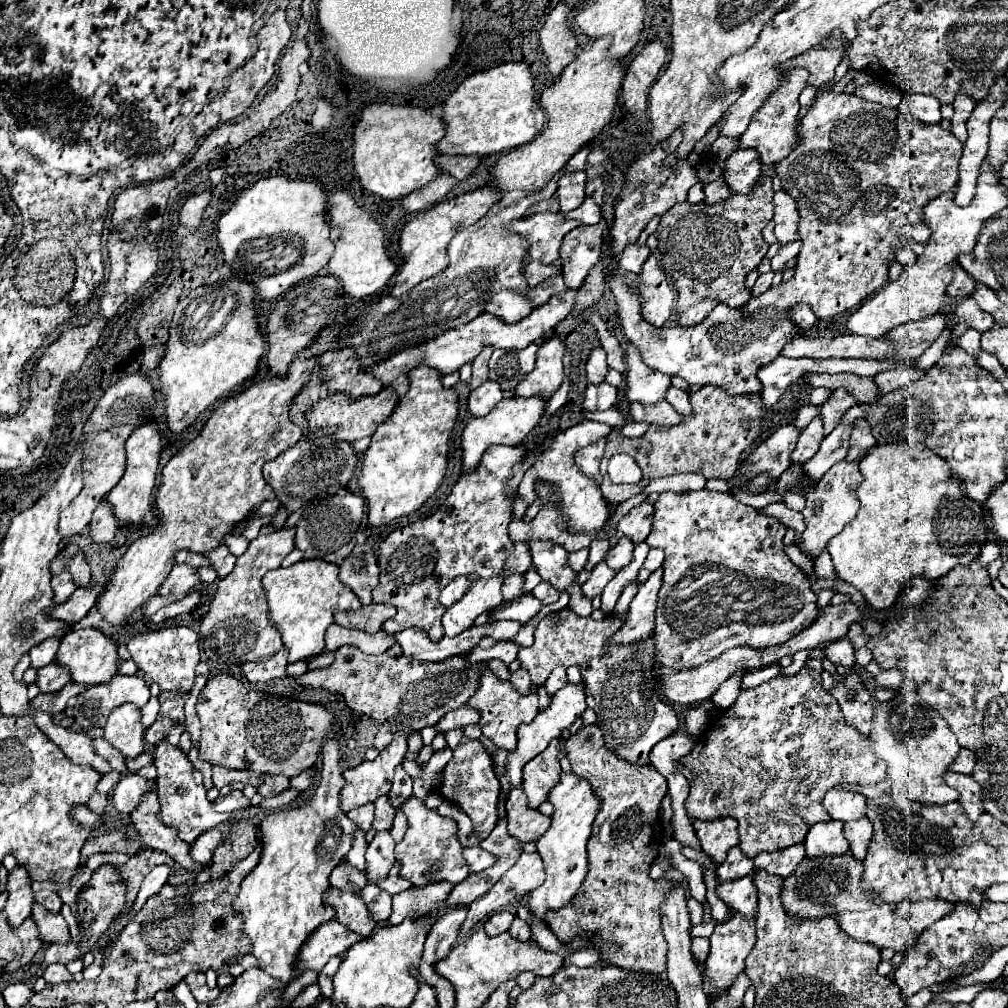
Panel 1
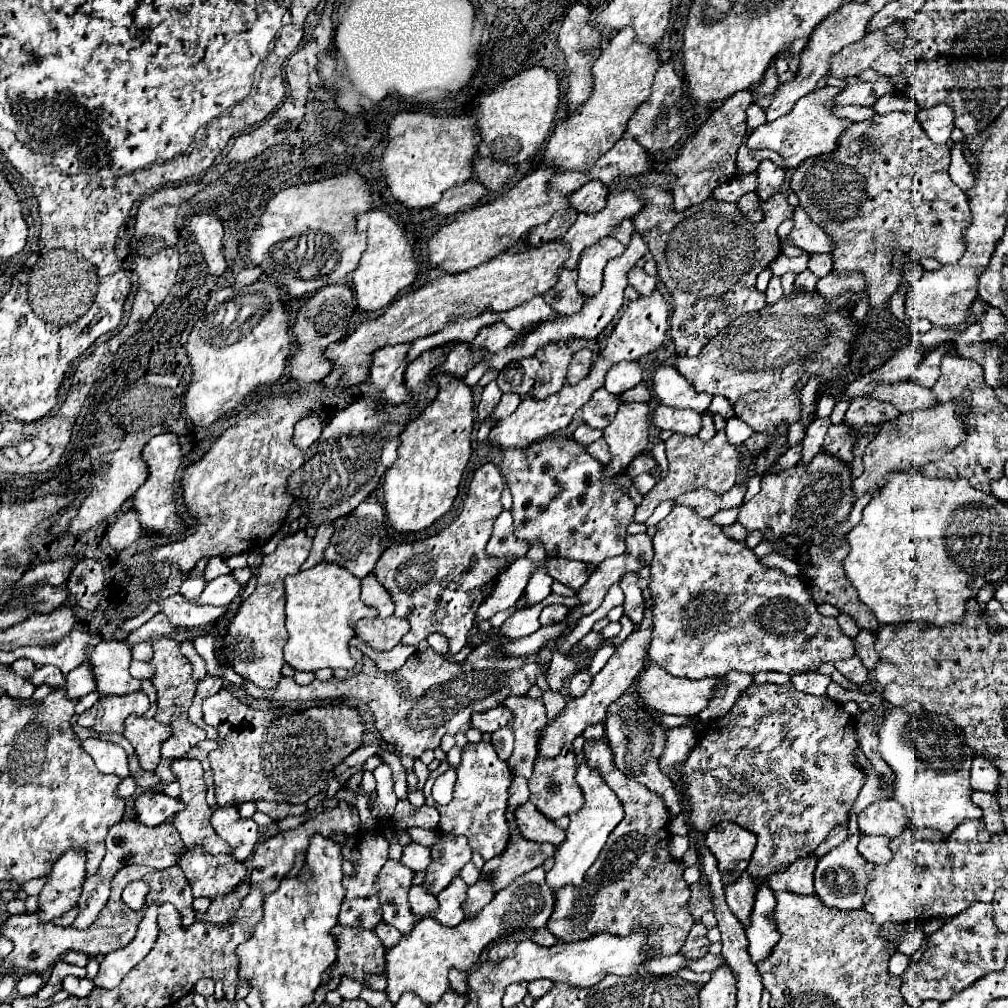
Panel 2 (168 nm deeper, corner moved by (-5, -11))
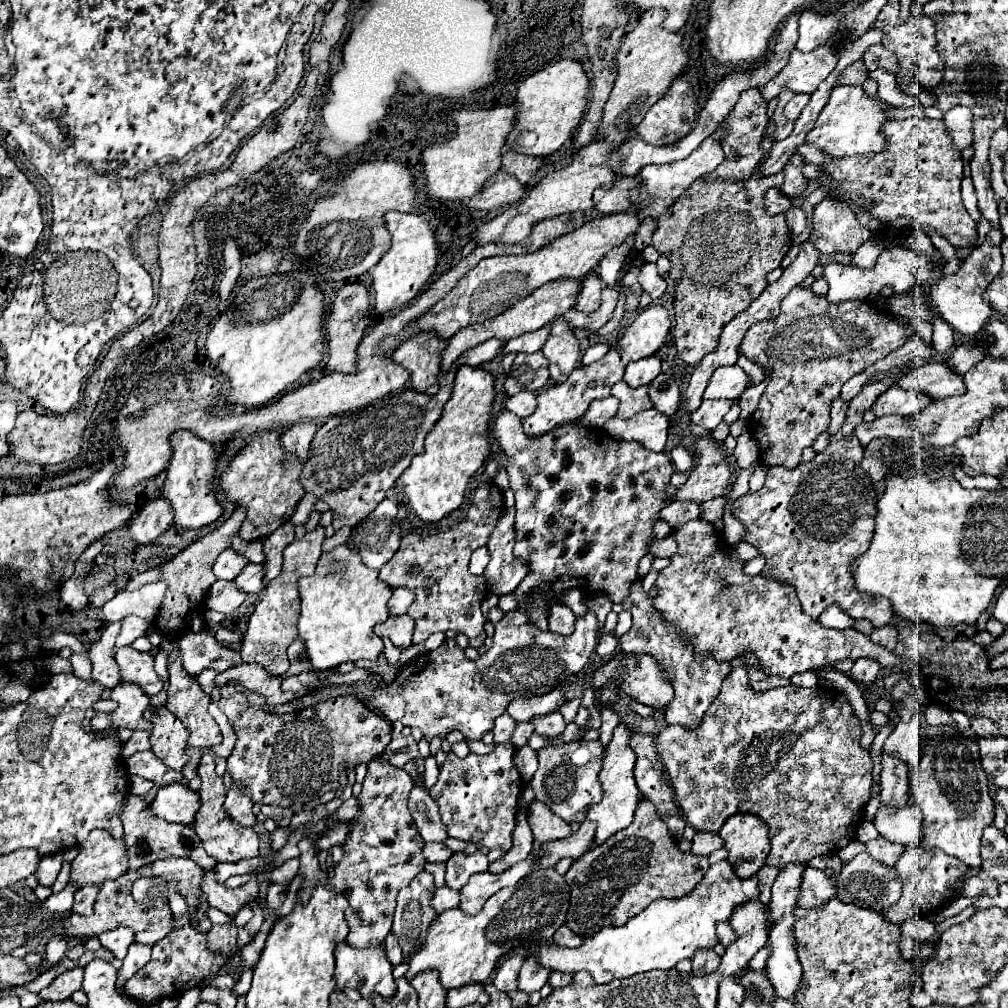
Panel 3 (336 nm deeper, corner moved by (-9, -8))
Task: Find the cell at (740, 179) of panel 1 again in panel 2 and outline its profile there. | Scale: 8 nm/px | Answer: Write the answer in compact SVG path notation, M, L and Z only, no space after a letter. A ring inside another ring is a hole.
M769 160L761 162L755 174L757 174L757 190L755 192L757 192L757 196L759 196L761 202L765 202L771 194L779 192L781 184L785 180L785 170L779 168L779 166L775 166Z

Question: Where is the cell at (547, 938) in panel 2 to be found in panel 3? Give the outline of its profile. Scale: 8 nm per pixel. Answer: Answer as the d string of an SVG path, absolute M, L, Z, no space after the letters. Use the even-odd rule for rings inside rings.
M567 925L559 927L553 935L553 941L559 945L559 947L579 947L583 943L583 937L575 935Z

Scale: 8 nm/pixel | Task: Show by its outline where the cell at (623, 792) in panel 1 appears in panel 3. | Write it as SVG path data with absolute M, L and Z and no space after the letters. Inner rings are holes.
M641 799L635 821L609 837L601 847L589 849L565 879L571 887L571 907L567 913L567 927L581 937L595 935L603 927L619 927L641 913L655 899L677 899L687 895L703 879L709 869L709 859L703 855L683 853L663 825L651 801Z

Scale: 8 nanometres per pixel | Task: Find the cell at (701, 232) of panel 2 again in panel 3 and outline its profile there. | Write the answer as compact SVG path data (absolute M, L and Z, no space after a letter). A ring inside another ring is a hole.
M755 175L747 181L703 181L697 179L681 201L673 203L665 215L661 215L659 229L653 235L653 247L659 253L671 253L671 279L675 281L675 345L679 357L687 365L697 365L715 345L719 343L719 333L723 325L735 319L741 311L745 311L755 297L763 293L769 285L767 275L777 269L791 249L791 233L785 223L785 215L779 213L769 217L765 213L763 195L767 189L775 185L773 177Z

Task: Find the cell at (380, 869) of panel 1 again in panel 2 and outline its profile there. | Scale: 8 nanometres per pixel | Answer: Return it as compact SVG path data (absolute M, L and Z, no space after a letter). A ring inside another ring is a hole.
M389 858L377 876L375 888L379 888L379 904L383 910L383 920L395 926L399 932L407 934L413 928L413 914L407 902L407 890L411 888L413 872L399 860Z

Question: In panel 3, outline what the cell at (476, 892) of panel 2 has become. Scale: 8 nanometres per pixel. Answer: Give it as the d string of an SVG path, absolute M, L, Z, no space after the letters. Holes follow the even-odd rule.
M521 809L517 813L517 823L515 823L515 829L513 829L513 847L509 849L509 853L503 859L493 861L489 865L489 871L491 873L503 873L505 869L523 861L531 853L533 845L535 845L535 841L533 841L531 827L527 823L527 809Z

